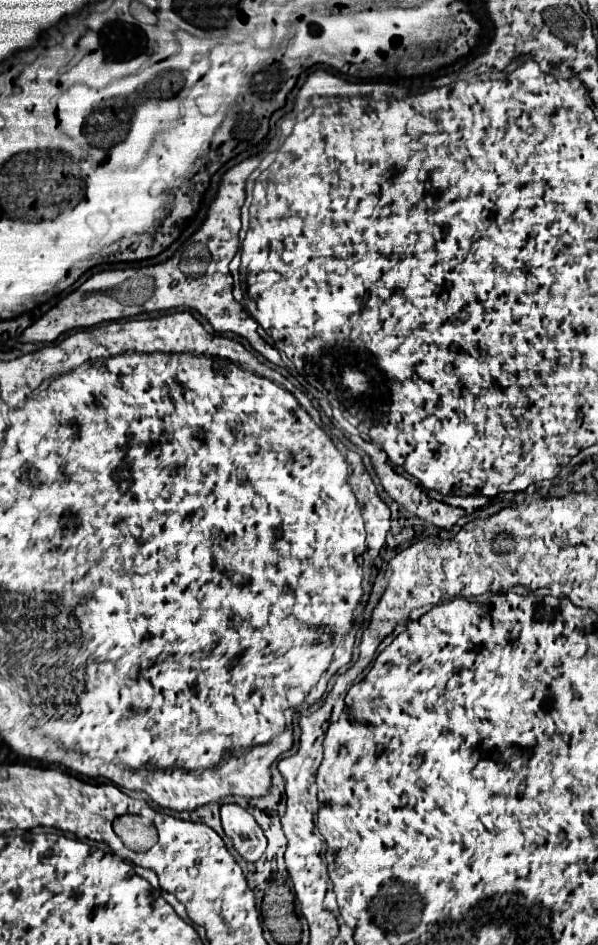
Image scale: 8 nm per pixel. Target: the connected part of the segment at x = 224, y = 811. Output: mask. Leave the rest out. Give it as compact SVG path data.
M237 804L221 806L221 824L225 834L233 840L235 850L247 860L257 862L267 848L267 838L257 826L255 818Z

